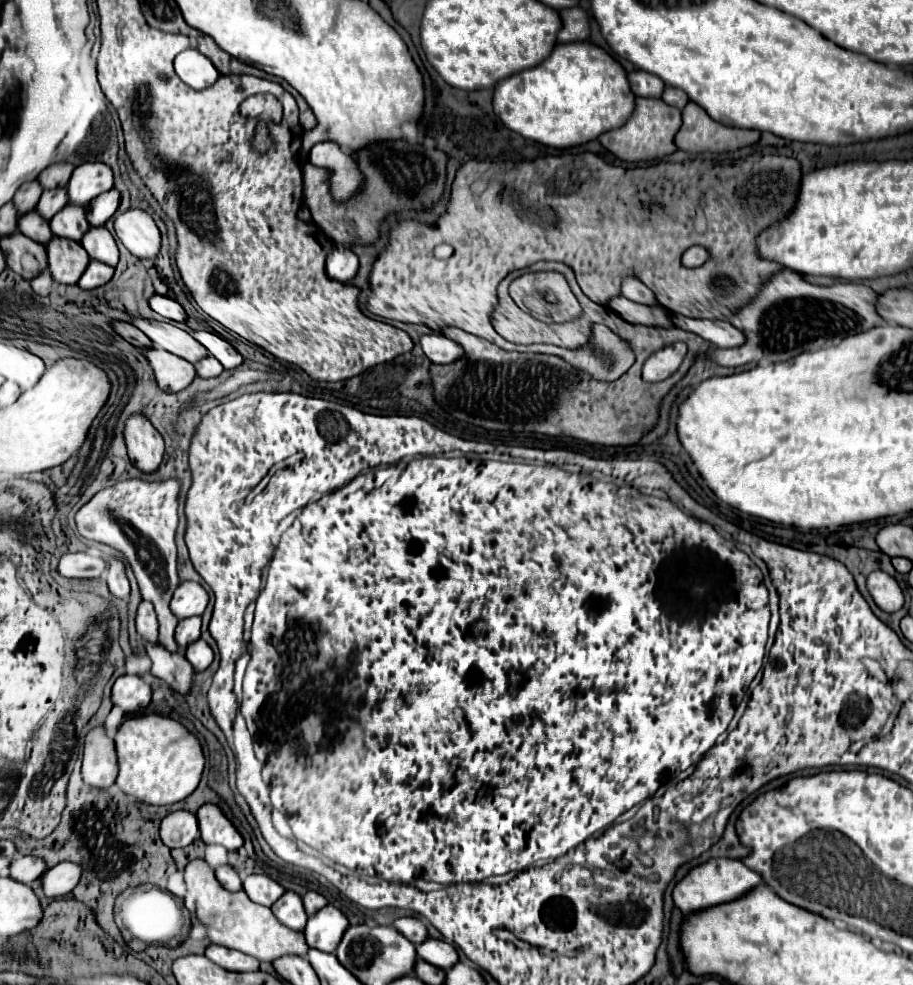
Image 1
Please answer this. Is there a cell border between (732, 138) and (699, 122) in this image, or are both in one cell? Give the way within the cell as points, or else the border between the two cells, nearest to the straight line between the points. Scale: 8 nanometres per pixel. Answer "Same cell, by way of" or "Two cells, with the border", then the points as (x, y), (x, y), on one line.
Same cell, by way of (715, 137)

